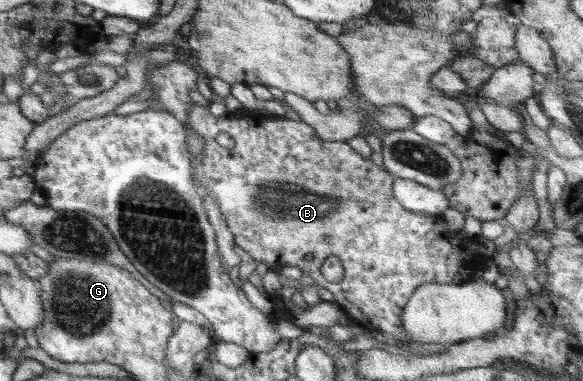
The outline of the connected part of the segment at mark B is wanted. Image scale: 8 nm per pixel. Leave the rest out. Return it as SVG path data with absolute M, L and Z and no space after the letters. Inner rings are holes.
M195 105L195 108L189 110L189 116L186 120L186 125L192 132L196 132L204 142L202 155L197 158L191 158L190 164L192 165L192 180L198 184L200 191L205 197L205 193L212 192L217 206L225 219L226 225L235 237L235 245L241 247L256 264L262 262L267 266L268 270L279 271L286 264L292 264L298 266L302 270L302 274L310 276L316 282L319 288L326 288L329 292L334 294L335 303L339 308L359 326L366 327L369 330L385 331L390 335L396 336L403 342L408 342L408 334L404 332L401 326L401 315L403 307L406 306L407 301L411 298L413 292L418 286L425 283L437 283L442 285L461 285L467 280L474 279L480 272L482 272L485 262L490 258L483 261L483 257L477 255L476 247L478 238L465 237L463 231L451 230L447 223L440 217L440 215L421 215L406 208L403 208L392 193L392 184L395 179L389 171L382 169L375 165L370 158L363 158L354 148L349 146L346 141L325 141L321 140L321 137L317 136L317 133L311 128L305 121L295 121L288 119L287 117L273 117L262 109L254 111L238 111L228 117L215 117L210 114L208 110L204 110L201 106ZM225 132L229 134L233 140L235 140L235 146L233 148L221 147L215 138L218 134ZM307 254L313 254L311 260L305 260ZM328 256L337 256L341 261L344 268L343 279L338 283L328 282L321 274L319 268L323 264L324 260Z

